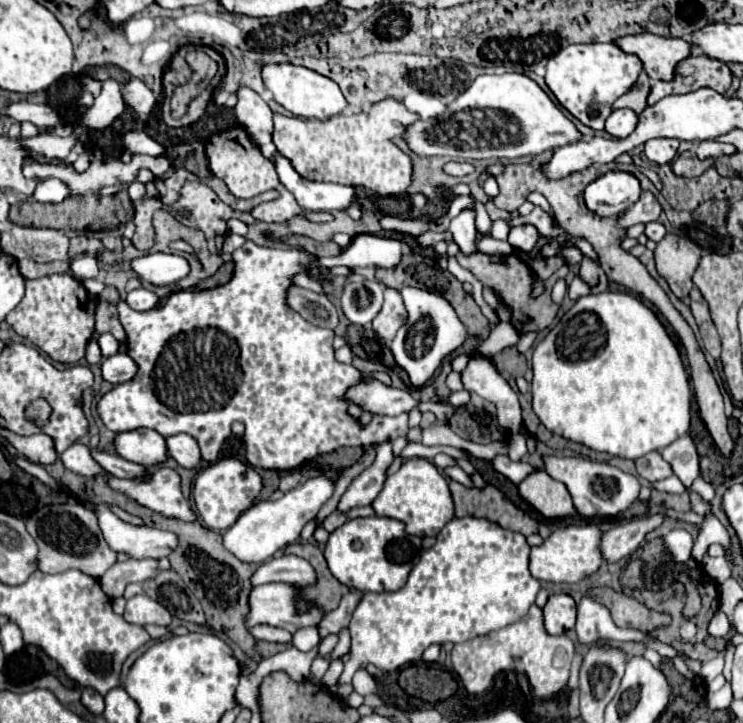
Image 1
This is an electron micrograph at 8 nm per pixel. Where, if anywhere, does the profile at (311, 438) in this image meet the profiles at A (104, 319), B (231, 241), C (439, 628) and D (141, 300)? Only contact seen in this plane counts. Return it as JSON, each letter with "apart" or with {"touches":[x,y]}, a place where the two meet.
{"A":{"touches":[121,326]},"B":{"touches":[239,247]},"C":"apart","D":{"touches":[140,310]}}

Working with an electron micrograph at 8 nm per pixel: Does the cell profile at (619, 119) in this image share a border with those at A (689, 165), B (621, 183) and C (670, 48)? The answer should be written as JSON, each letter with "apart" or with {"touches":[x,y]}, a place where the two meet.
{"A":"apart","B":"apart","C":"apart"}

